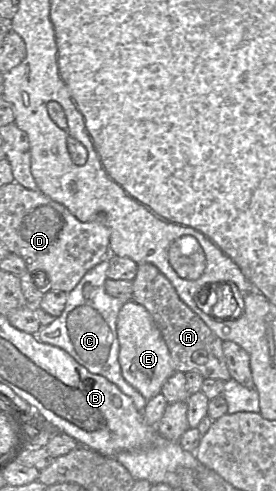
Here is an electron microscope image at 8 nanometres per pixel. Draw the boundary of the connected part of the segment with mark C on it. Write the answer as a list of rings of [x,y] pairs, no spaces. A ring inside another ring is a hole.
[[[108,258],[91,268],[68,293],[62,314],[48,326],[41,327],[36,337],[43,343],[65,350],[91,373],[107,378],[132,399],[139,411],[142,411],[147,399],[123,378],[118,360],[117,318],[121,307],[129,300],[113,297],[106,292],[108,268]]]

